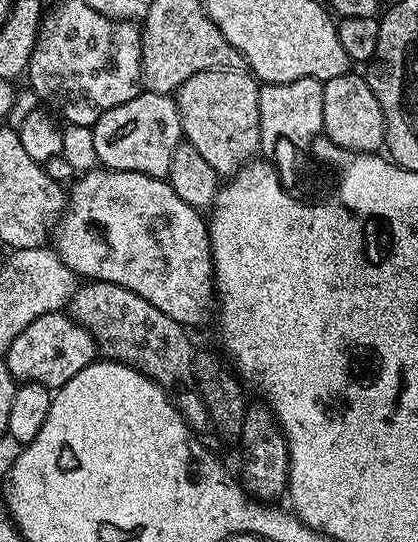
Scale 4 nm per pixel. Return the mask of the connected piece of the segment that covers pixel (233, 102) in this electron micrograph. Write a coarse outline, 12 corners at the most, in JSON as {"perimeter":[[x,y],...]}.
{"perimeter":[[248,71],[196,72],[175,99],[184,139],[218,177],[258,155]]}

